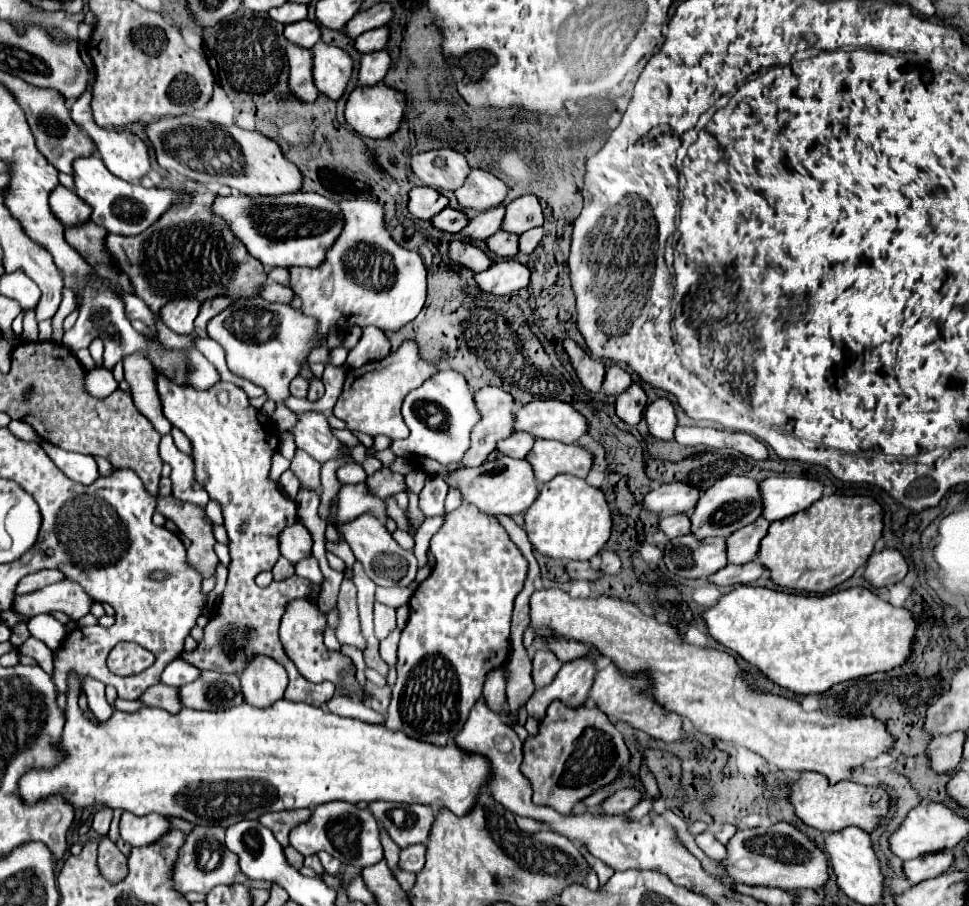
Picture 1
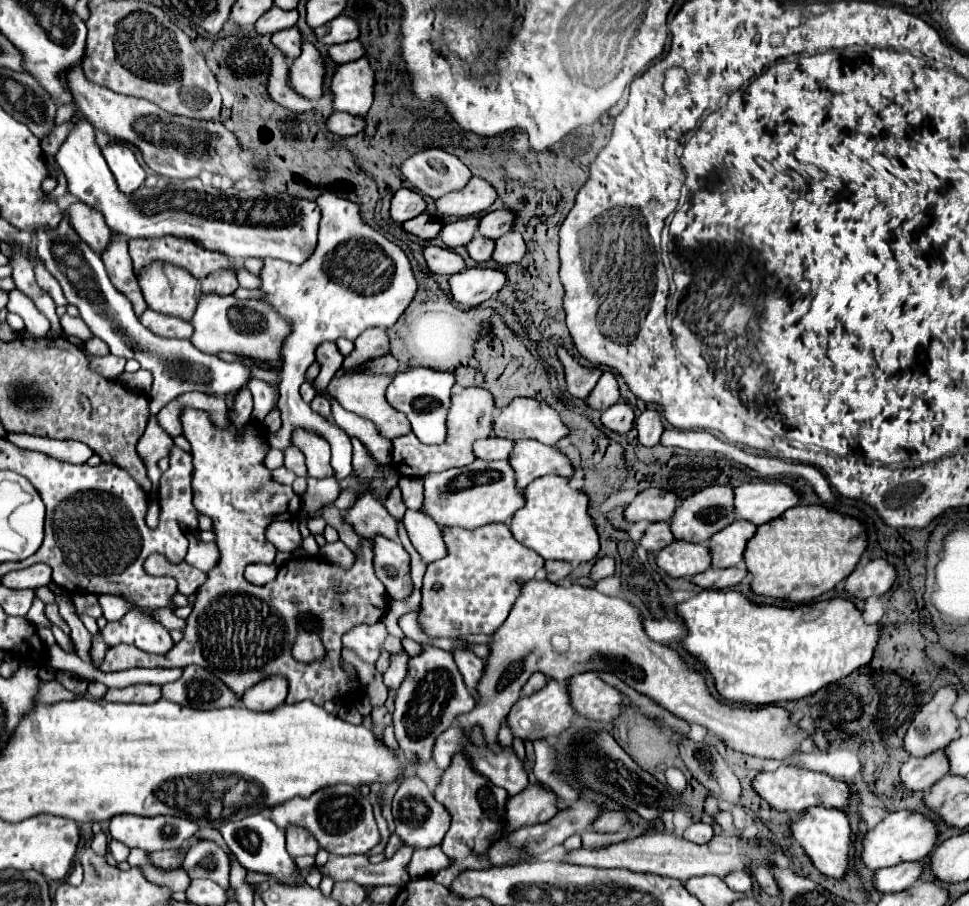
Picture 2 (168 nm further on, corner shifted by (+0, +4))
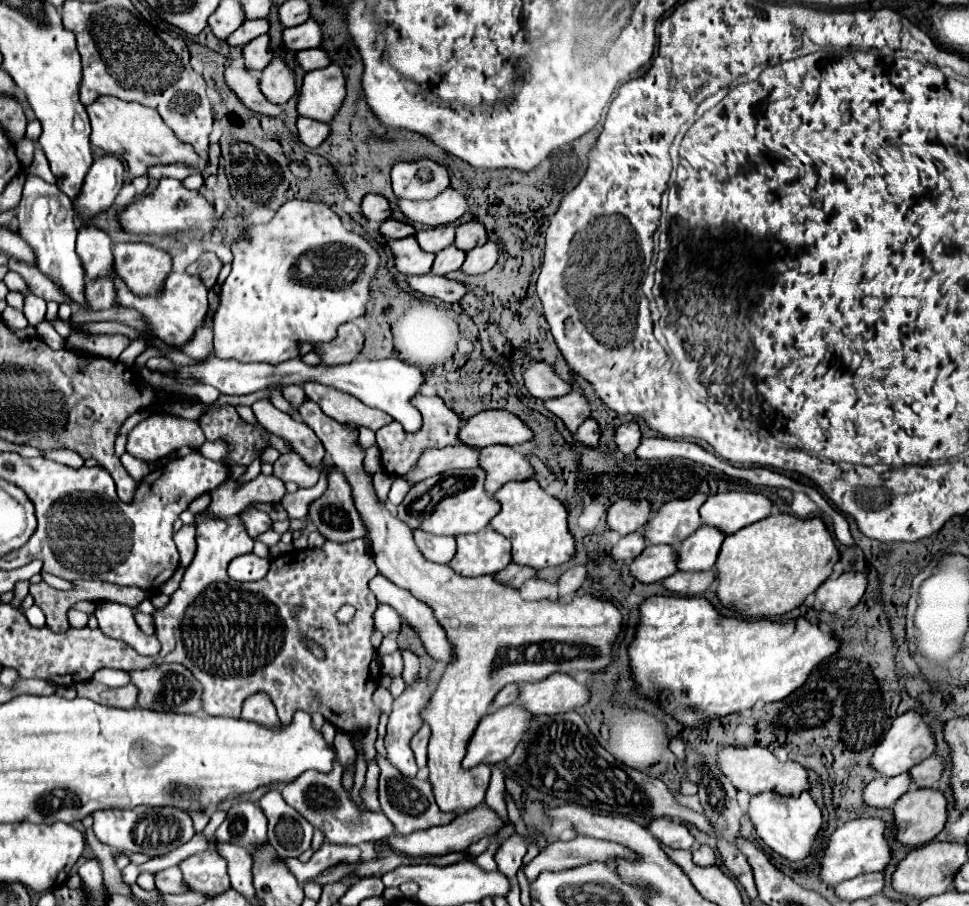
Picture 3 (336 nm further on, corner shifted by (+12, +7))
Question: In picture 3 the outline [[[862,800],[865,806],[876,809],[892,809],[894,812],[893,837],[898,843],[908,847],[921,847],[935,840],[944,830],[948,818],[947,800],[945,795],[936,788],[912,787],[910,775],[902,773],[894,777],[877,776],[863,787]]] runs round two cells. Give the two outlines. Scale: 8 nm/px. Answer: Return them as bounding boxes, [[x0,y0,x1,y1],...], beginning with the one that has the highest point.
[[861,772,912,809],[893,788,948,847]]

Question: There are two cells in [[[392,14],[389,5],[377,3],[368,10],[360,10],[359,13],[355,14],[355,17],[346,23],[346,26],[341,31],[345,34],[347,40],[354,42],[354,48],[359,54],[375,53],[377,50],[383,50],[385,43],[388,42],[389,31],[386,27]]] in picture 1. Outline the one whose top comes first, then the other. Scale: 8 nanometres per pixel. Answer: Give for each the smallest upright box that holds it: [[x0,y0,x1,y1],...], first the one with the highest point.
[[341,3,393,41],[353,27,389,55]]

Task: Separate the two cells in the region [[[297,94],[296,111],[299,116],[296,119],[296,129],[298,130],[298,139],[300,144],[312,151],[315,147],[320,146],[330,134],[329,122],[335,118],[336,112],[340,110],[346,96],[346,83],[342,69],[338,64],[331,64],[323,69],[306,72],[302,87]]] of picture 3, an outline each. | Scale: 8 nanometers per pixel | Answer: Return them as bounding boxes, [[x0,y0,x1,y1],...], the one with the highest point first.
[[296,64,346,124],[296,116,330,151]]

